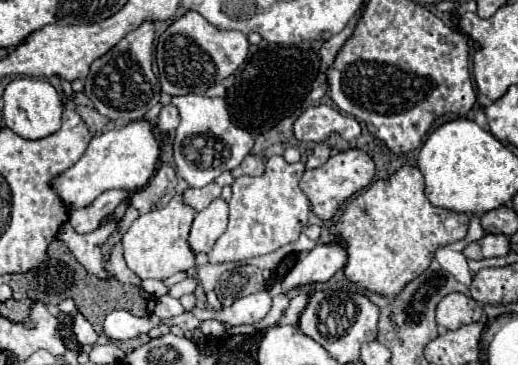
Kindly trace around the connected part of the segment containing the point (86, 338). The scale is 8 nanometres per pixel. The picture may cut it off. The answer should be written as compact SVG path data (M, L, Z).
M80 312L72 314L72 326L70 328L72 328L72 334L76 336L76 340L78 340L80 346L84 346L84 344L96 344L98 334L94 332L92 324Z

